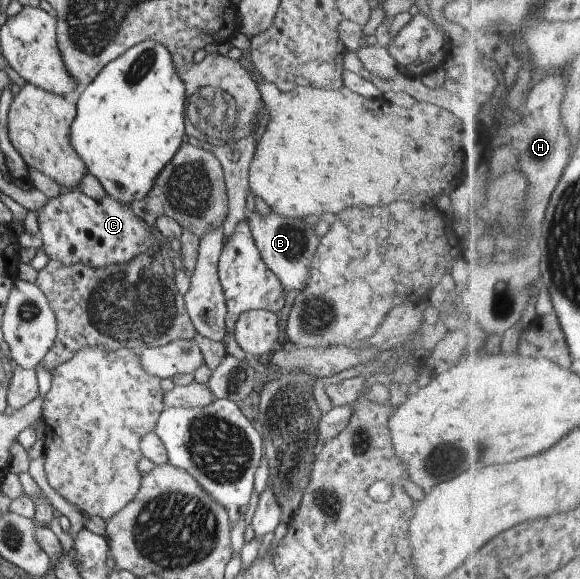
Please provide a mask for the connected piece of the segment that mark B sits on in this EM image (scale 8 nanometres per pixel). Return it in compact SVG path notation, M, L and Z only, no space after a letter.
M255 211L247 213L246 220L259 256L265 268L275 276L275 280L279 280L279 288L283 290L283 294L291 290L298 290L298 292L303 290L307 284L307 274L319 242L314 228L309 226L305 219L284 218L271 211L265 216Z

